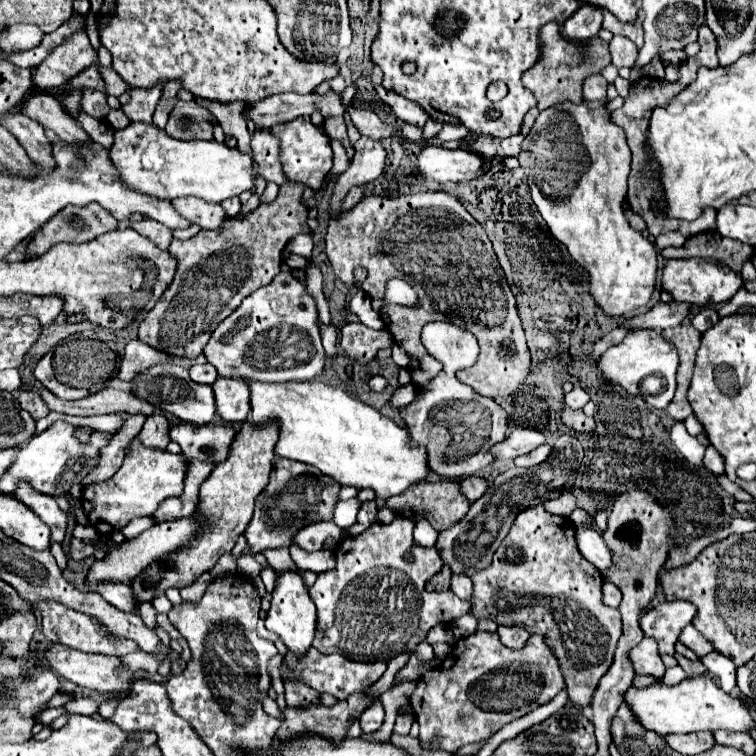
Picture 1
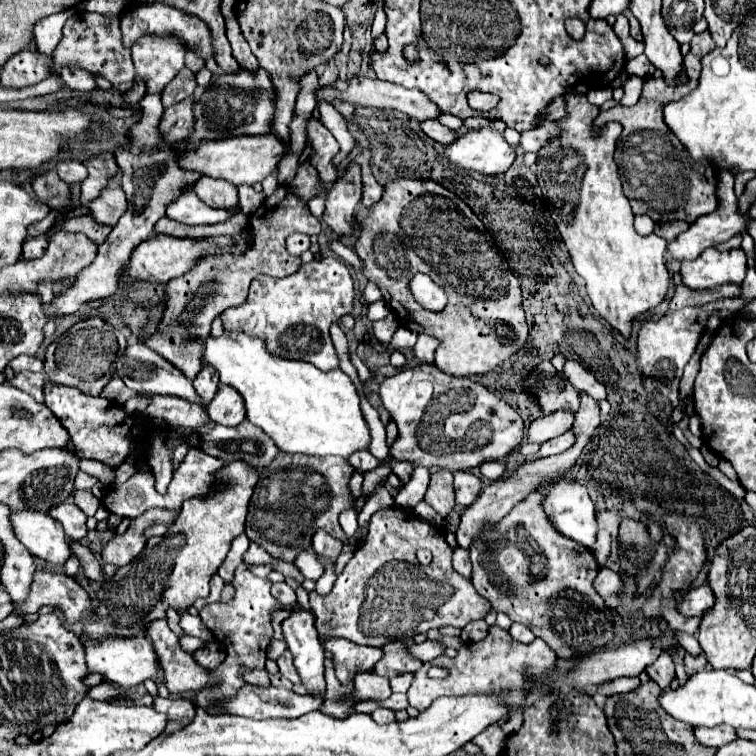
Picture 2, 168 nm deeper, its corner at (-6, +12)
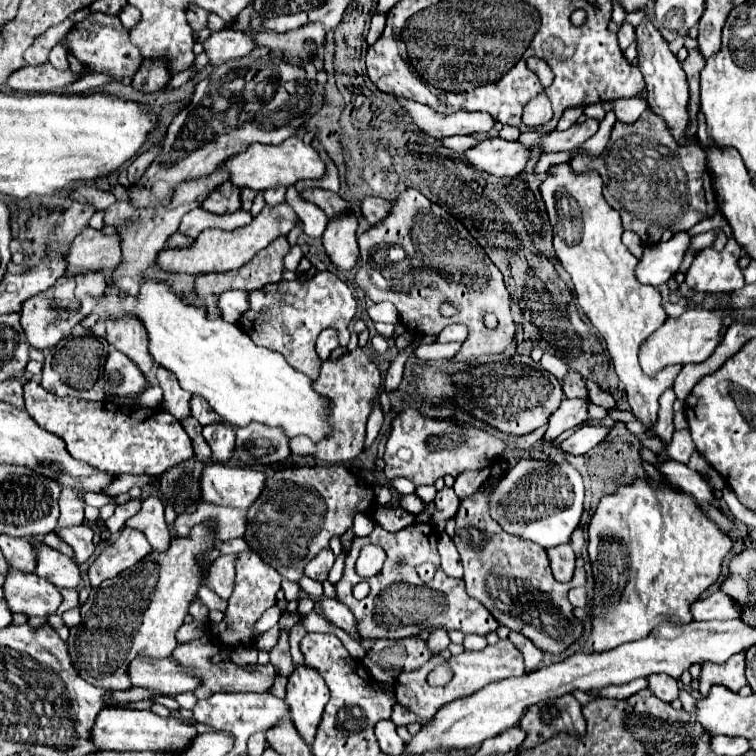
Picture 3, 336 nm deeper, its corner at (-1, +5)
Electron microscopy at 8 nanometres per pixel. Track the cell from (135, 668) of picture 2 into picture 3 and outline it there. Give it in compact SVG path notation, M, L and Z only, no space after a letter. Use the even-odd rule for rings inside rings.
M135 657L127 669L133 687L153 689L161 695L177 695L193 691L199 685L199 679L193 673L183 671L173 663L173 659L153 659L153 657Z

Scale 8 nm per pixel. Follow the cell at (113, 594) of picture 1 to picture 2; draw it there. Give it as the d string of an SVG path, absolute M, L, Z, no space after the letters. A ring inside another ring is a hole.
M70 540L70 550L72 550L72 554L80 560L84 574L86 574L88 578L92 578L92 580L102 582L100 564L98 564L98 562L96 562L96 558L92 556L92 552L90 552L86 546L82 546L80 542L74 542L74 540Z

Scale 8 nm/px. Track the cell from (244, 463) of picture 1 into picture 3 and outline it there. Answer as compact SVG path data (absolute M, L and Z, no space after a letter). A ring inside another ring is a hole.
M199 523L189 531L187 537L173 537L167 551L151 551L145 559L135 563L133 567L125 569L121 575L115 575L111 579L105 579L95 593L91 591L89 599L81 605L81 623L77 627L71 627L69 635L69 653L73 659L73 665L77 671L81 671L81 677L101 689L129 689L129 677L125 677L127 665L137 655L149 655L149 657L171 657L173 649L177 647L175 633L183 625L185 615L189 613L189 605L195 601L199 587L203 585L207 577L207 569L197 561L199 555L209 553L215 549L217 531L209 527L207 523Z

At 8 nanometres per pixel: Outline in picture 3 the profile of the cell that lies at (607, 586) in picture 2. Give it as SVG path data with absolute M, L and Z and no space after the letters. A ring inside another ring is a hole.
M579 587L579 589L573 589L569 591L569 601L575 605L575 607L587 607L587 591L585 587Z

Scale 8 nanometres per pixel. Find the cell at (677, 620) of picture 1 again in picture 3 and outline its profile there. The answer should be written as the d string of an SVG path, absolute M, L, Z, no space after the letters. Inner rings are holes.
M717 591L705 599L691 603L691 615L695 621L713 621L713 619L737 619L741 609L725 593Z

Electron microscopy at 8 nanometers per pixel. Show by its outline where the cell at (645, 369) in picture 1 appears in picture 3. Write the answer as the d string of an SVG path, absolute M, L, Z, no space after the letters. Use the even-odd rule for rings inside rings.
M687 309L677 319L667 319L657 331L653 331L639 347L639 363L647 375L657 375L669 365L701 363L721 343L721 311Z

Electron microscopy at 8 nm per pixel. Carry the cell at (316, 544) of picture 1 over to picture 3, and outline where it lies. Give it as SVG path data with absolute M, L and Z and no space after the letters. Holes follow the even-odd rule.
M327 547L327 549L323 549L319 555L315 555L315 557L307 563L305 575L311 577L311 579L317 579L317 581L325 581L327 575L329 575L329 571L331 571L331 567L333 567L333 563L335 563L335 555L333 555L333 551Z

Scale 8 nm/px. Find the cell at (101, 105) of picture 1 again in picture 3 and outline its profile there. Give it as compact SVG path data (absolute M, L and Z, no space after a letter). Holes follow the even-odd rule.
M55 45L49 53L49 63L59 69L59 71L69 71L69 61L67 61L67 51L63 45Z

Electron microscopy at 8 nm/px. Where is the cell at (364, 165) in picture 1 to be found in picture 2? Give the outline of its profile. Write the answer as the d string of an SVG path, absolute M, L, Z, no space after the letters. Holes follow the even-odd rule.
M350 164L346 176L336 180L330 186L322 220L338 236L352 236L354 234L354 216L356 216L360 198L362 198L360 168L356 164Z

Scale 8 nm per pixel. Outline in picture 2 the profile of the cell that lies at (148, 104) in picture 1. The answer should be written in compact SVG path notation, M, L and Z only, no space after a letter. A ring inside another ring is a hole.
M142 36L138 42L134 42L132 48L132 60L136 66L136 80L144 80L148 86L148 92L162 92L164 86L184 68L184 56L188 48L178 40L176 36Z

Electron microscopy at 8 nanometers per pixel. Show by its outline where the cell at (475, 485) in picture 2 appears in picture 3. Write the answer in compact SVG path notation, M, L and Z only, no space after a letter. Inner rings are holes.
M445 485L441 491L437 491L435 503L437 503L437 511L433 513L431 523L433 523L439 531L445 531L447 521L449 521L449 519L453 519L453 517L455 517L455 513L459 511L461 499L455 495L453 487L447 487L447 485Z

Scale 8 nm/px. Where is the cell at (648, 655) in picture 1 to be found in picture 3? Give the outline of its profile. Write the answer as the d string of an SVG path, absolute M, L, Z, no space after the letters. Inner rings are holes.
M655 673L655 675L649 675L647 677L647 687L653 695L657 695L659 699L671 703L673 699L677 699L677 691L679 691L679 685L673 677L665 675L665 673Z

